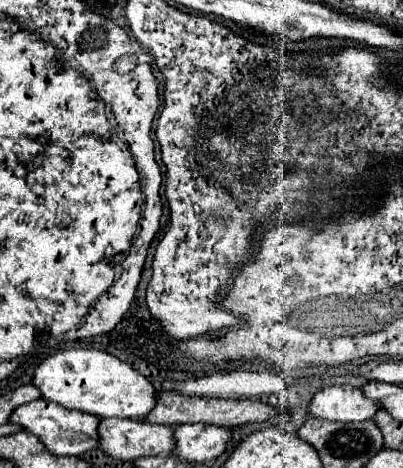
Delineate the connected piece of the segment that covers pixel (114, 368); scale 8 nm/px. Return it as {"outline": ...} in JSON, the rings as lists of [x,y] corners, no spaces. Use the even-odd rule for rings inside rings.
{"outline":[[[95,348],[64,350],[49,356],[37,366],[33,384],[41,390],[45,400],[95,414],[99,418],[143,418],[157,404],[157,390],[147,378],[117,356]]]}

